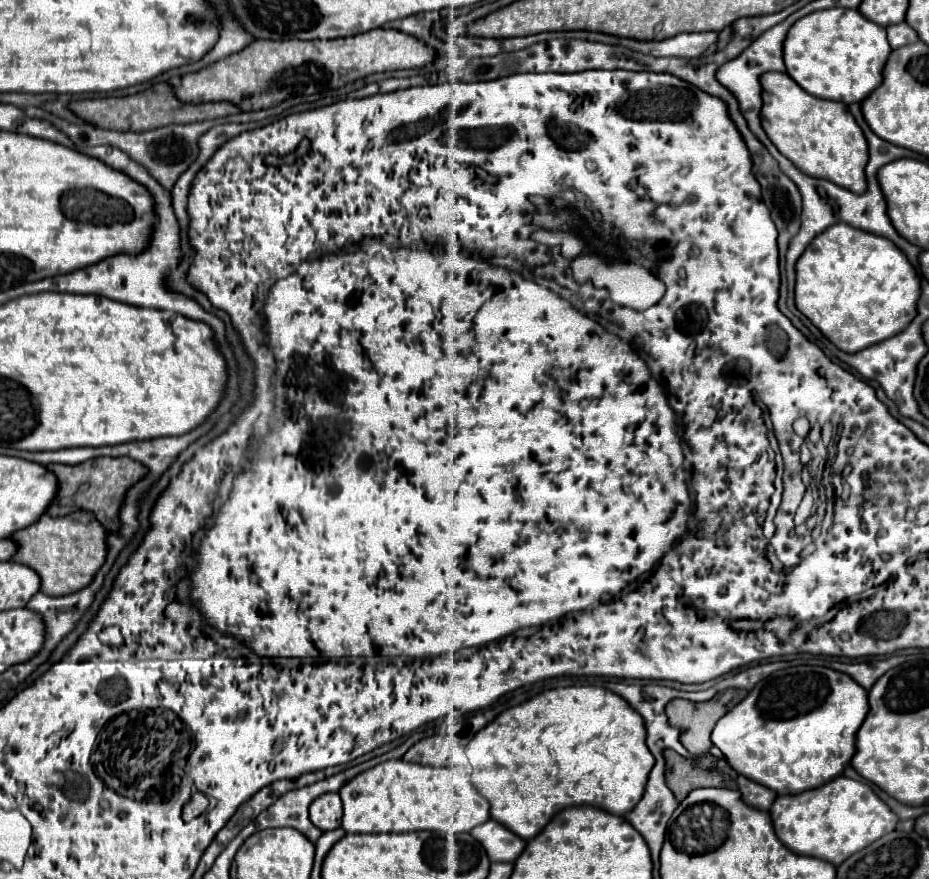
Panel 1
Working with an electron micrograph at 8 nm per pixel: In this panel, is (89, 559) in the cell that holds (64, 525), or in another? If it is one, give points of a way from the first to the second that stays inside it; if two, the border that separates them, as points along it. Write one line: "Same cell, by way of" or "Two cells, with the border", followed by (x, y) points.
Same cell, by way of (67, 536), (85, 552)

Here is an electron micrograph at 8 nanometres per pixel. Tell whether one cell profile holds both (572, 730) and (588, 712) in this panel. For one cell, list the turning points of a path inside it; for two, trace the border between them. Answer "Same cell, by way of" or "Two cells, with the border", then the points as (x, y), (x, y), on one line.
Same cell, by way of (570, 728)

